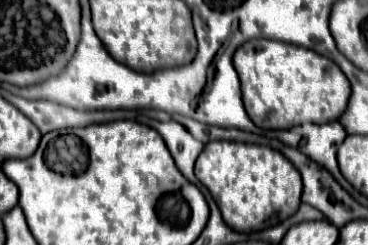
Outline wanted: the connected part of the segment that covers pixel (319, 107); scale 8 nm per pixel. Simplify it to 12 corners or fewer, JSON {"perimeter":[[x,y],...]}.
{"perimeter":[[248,39],[234,53],[262,129],[338,119],[350,83],[306,47]]}

